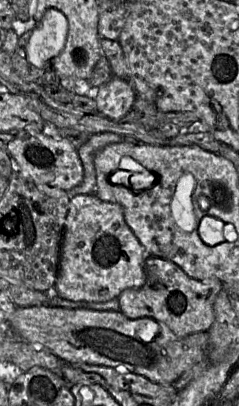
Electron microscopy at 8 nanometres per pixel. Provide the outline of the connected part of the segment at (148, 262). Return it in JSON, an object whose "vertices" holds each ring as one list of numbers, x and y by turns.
{"vertices":[[155,256,145,260,145,274,143,286,125,289,118,296,119,312,128,319,151,318,163,323,177,337,210,329,215,320,214,301,223,288,223,282,217,278,191,278,173,262]]}

